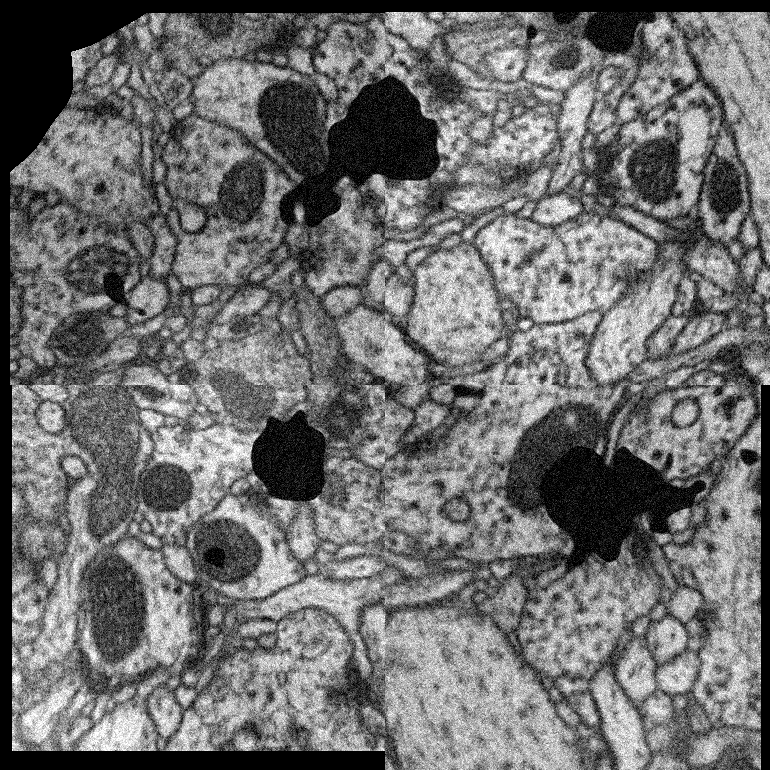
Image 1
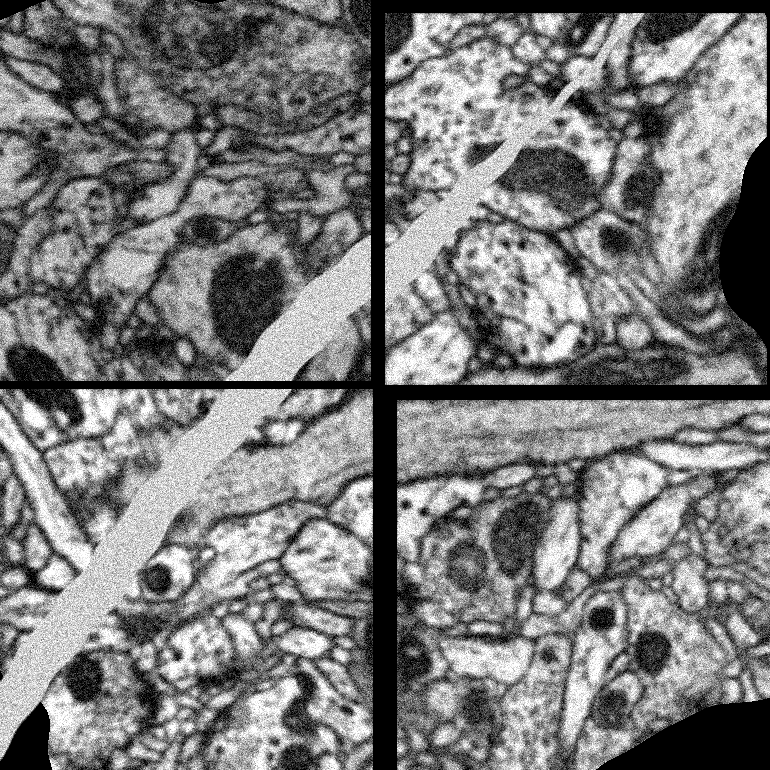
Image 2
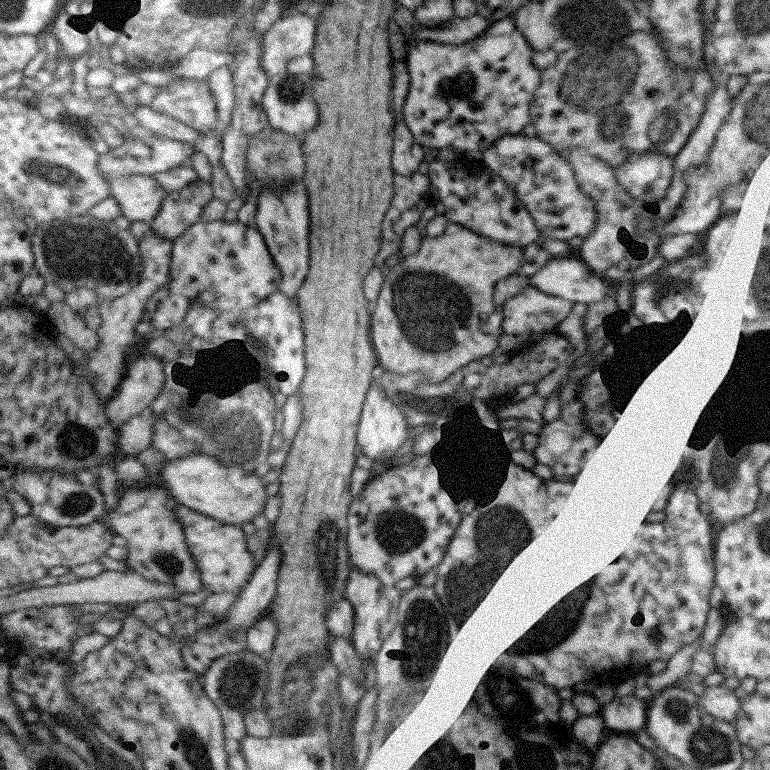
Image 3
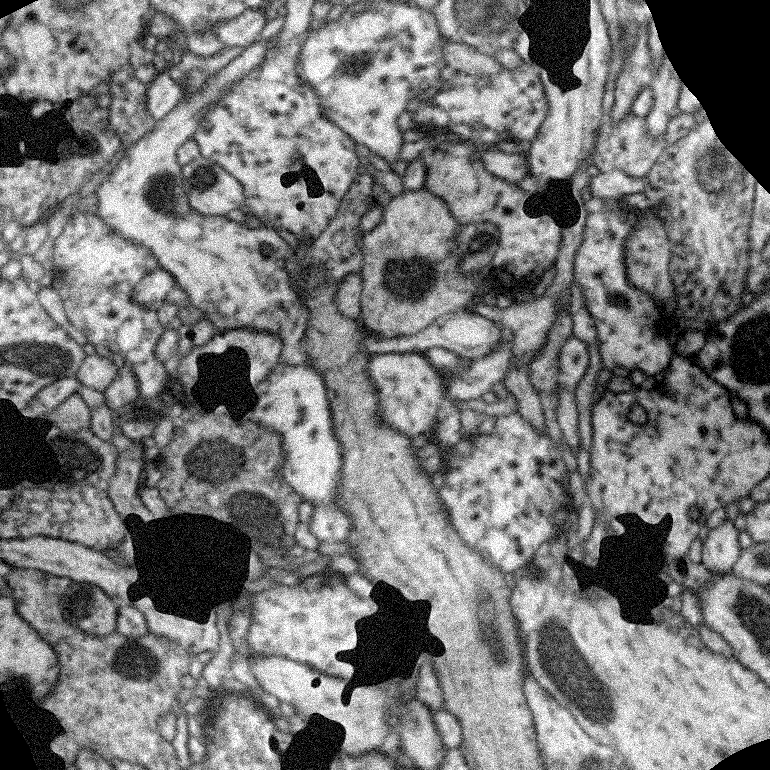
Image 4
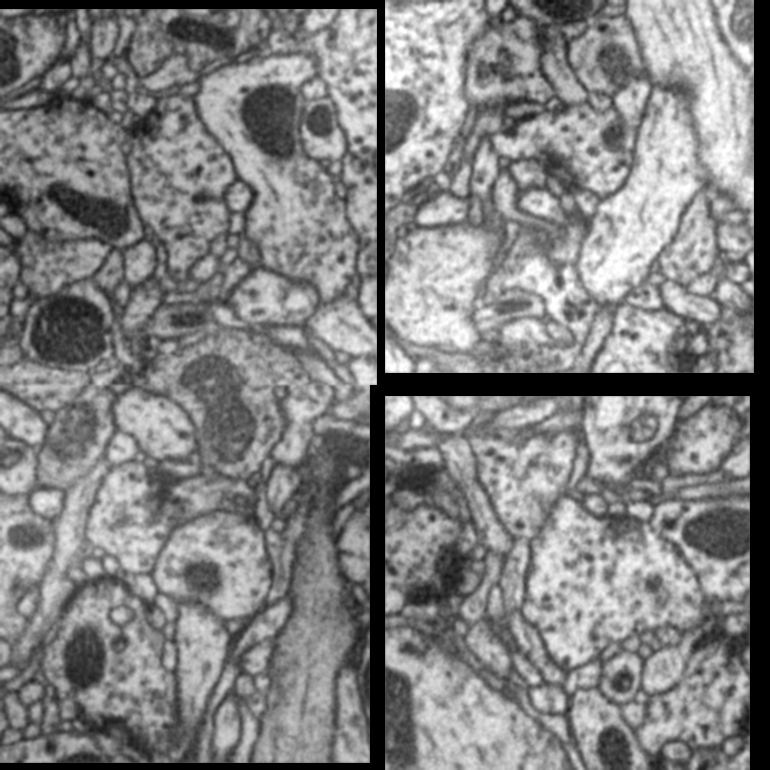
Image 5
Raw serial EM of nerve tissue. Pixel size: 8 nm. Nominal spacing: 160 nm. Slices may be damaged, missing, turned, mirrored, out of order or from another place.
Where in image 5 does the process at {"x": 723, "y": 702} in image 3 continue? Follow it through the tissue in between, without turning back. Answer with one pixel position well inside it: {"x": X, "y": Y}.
{"x": 663, "y": 671}

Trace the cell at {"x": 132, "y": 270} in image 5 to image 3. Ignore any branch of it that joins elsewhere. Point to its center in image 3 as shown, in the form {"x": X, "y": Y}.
{"x": 140, "y": 194}

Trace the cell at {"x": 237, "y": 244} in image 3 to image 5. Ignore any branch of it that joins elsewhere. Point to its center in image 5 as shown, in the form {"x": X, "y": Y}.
{"x": 266, "y": 297}

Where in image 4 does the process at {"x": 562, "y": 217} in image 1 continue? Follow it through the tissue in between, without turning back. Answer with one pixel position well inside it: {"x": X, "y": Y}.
{"x": 514, "y": 168}

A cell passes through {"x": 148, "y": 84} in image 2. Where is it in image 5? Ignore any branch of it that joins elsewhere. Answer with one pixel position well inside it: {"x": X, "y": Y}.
{"x": 692, "y": 254}

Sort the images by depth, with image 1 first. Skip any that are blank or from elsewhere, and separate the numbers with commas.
1, 5, 4, 2, 3

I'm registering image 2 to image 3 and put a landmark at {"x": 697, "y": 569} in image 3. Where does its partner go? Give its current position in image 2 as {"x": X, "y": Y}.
{"x": 435, "y": 81}

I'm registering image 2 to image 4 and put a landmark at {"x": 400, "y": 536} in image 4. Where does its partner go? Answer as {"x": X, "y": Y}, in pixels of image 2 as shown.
{"x": 560, "y": 416}

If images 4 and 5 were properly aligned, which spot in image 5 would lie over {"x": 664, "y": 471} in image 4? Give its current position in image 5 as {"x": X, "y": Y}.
{"x": 581, "y": 592}

